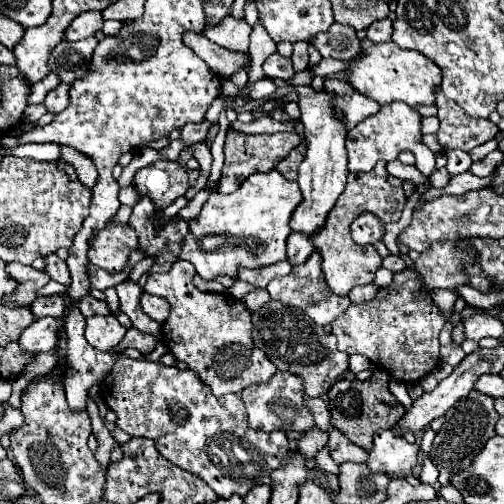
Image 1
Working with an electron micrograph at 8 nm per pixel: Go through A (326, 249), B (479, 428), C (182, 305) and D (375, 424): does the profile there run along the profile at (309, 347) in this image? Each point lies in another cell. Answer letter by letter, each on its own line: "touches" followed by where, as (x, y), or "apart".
A: apart
B: apart
C: touches (258, 347)
D: touches (331, 385)

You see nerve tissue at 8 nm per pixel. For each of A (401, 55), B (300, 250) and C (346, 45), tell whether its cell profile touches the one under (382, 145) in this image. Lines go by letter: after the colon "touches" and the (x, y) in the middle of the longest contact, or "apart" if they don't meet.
A: touches (400, 101)
B: apart
C: apart

